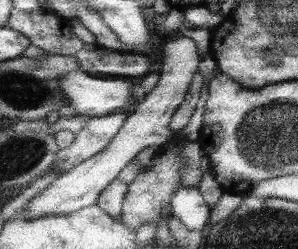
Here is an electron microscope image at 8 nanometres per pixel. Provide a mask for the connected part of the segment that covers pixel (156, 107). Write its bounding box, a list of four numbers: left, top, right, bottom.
[23,37,205,217]

